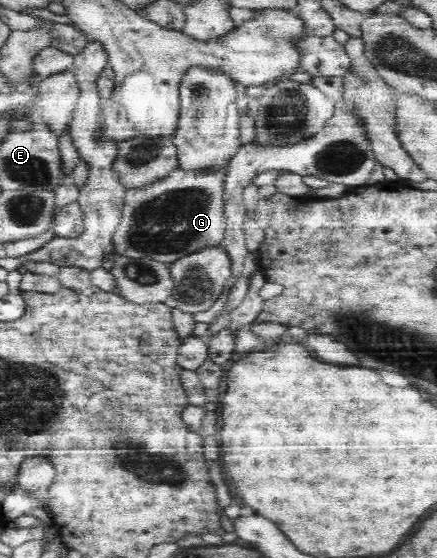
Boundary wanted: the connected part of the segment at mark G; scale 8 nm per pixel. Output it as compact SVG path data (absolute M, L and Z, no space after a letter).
M175 169L167 177L141 188L125 190L117 231L111 237L114 253L133 259L148 257L171 263L205 245L220 243L226 231L224 173L186 173Z

